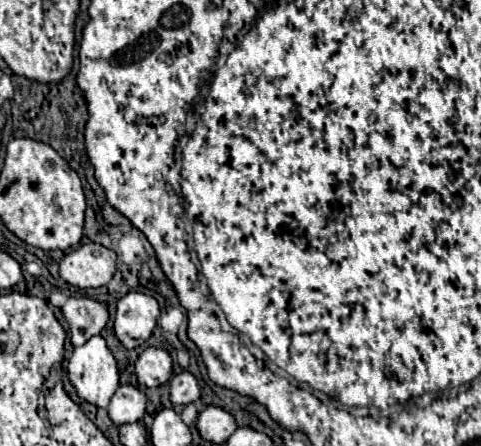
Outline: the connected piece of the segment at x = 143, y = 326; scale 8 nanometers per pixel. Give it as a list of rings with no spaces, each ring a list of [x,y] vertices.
[[[131,291],[117,303],[115,335],[127,349],[135,349],[151,337],[153,329],[157,327],[157,319],[157,299],[153,295]]]

